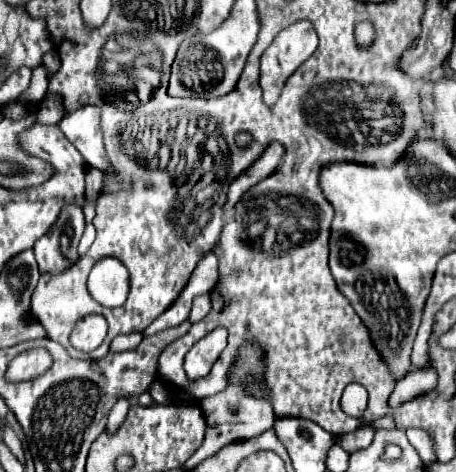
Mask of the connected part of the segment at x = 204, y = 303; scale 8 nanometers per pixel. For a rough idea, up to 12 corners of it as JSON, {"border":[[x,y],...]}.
{"border":[[211,294],[193,299],[188,321],[202,320],[211,309]]}

